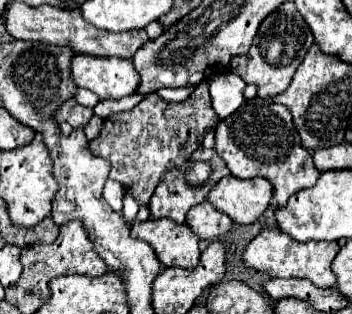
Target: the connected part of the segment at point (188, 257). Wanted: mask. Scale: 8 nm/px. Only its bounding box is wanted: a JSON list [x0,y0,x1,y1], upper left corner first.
[131,218,199,268]

